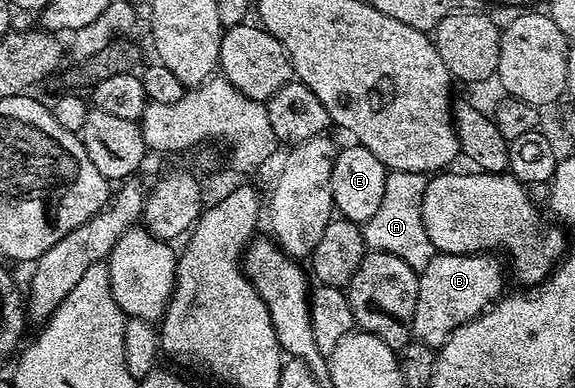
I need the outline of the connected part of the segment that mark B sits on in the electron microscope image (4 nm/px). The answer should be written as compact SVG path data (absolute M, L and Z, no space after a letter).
M443 252L435 254L432 262L418 273L416 314L412 318L412 336L418 344L427 344L435 350L469 320L481 316L503 295L502 264L497 255L475 254L461 256Z

